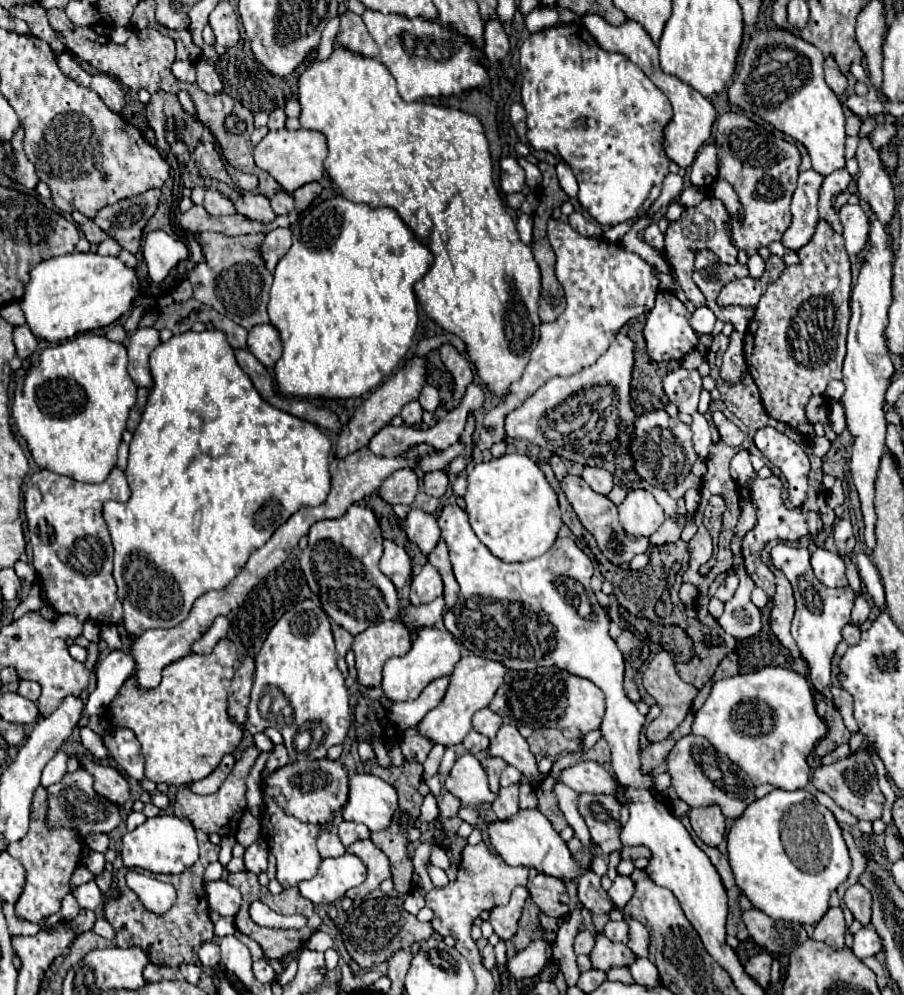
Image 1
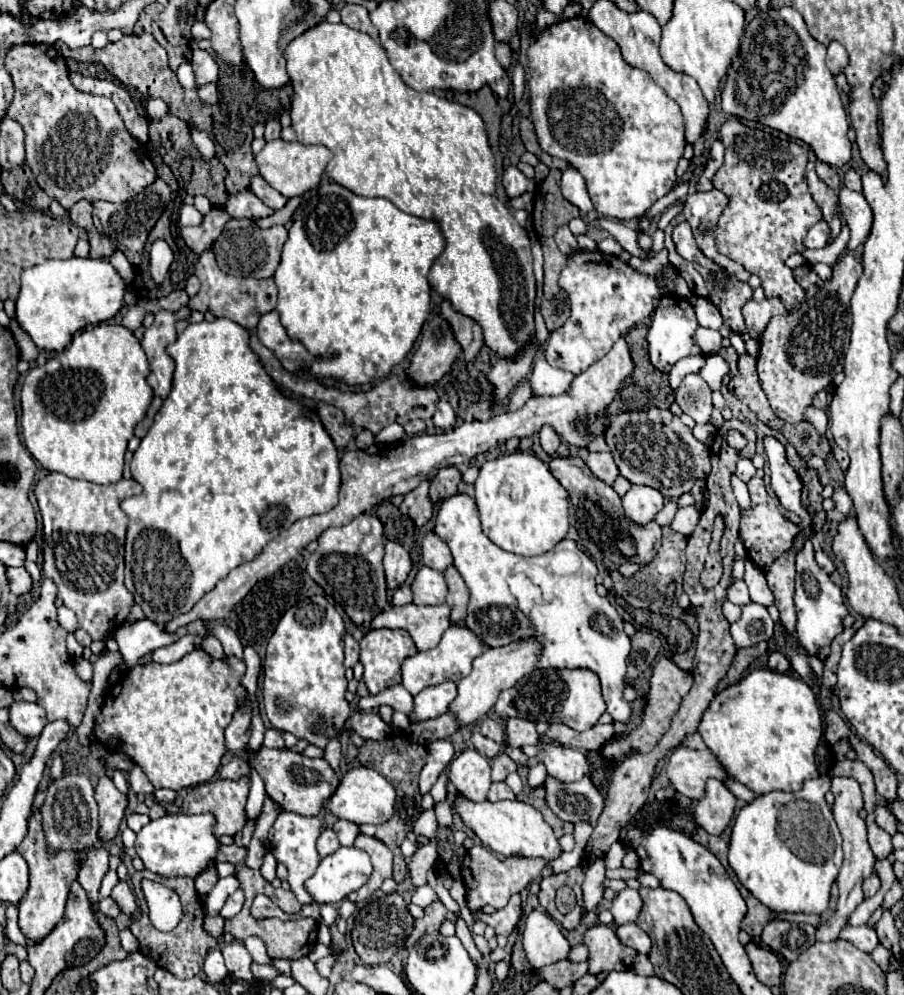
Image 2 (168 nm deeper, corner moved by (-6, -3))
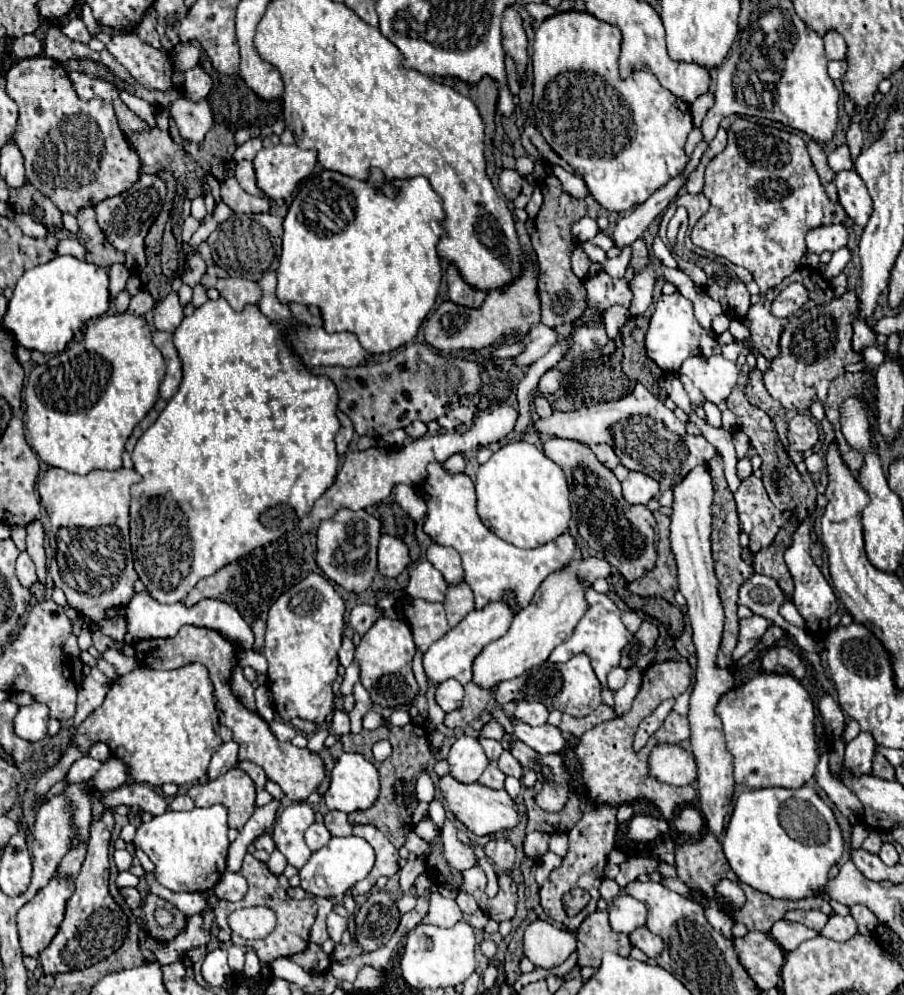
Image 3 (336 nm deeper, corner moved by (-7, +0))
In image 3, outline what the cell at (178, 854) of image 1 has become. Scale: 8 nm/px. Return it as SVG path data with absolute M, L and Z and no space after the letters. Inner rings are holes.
M221 804L193 808L189 812L167 810L151 822L141 824L133 844L151 858L155 864L155 878L161 886L173 892L203 892L211 890L227 868L227 830L227 810Z

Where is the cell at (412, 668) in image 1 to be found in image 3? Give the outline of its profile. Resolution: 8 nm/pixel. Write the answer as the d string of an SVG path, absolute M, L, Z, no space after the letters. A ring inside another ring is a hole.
M499 600L499 602L489 602L485 608L481 610L473 610L469 612L455 628L451 628L441 640L433 642L427 650L427 654L423 656L423 668L427 678L431 678L433 682L443 682L449 678L455 678L457 682L461 682L463 686L473 678L471 666L473 660L481 654L481 650L491 642L497 640L501 636L507 634L511 622L515 618L513 608L509 606L507 600Z

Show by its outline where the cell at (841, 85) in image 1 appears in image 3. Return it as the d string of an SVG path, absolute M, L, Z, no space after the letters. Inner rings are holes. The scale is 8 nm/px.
M829 30L825 36L825 52L827 52L827 58L829 60L843 60L845 54L847 54L847 44L843 40L843 36L835 30Z

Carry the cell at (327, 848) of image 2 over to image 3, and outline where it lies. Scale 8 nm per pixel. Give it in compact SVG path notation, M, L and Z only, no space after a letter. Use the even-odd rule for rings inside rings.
M313 822L309 826L309 830L305 830L305 842L307 842L307 846L311 850L323 848L329 842L329 838L331 838L331 834L329 834L329 830L321 822Z

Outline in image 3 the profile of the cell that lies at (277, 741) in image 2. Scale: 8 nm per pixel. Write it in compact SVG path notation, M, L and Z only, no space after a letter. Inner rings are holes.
M271 722L269 726L271 726L273 734L275 734L279 740L293 740L295 734L297 734L297 730L295 730L291 724L285 724L285 722Z

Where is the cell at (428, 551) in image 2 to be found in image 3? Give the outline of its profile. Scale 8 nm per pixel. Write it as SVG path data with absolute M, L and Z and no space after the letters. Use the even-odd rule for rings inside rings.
M431 544L427 550L427 560L443 574L447 584L461 584L463 582L463 566L461 566L461 556L447 546Z

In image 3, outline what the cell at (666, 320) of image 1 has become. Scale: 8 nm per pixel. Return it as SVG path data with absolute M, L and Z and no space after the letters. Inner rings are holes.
M681 292L661 294L661 298L657 300L649 330L645 334L645 350L647 356L665 372L677 372L689 356L713 356L721 352L715 334L703 330L693 314L693 304L685 296L681 296Z

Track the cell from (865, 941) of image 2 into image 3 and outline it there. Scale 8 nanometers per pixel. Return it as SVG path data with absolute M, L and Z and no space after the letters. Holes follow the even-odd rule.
M831 914L829 922L823 926L823 930L819 934L827 936L831 940L837 940L837 942L845 942L857 934L857 922L853 920L853 916Z

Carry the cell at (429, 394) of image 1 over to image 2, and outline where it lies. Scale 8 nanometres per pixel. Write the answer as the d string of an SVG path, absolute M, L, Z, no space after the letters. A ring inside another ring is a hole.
M440 399L432 419L434 419L434 425L438 429L447 430L453 427L454 421L456 421L456 413L452 411L452 407L450 407L450 403L446 399Z

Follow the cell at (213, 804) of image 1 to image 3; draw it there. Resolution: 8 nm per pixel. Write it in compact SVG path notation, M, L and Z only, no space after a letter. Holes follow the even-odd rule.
M231 768L227 774L213 782L195 784L189 788L195 806L223 804L229 808L229 828L241 830L255 810L255 784L241 770Z

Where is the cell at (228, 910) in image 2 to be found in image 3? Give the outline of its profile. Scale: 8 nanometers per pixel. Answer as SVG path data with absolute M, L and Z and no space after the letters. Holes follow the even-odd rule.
M225 872L217 886L213 888L217 898L229 900L229 902L239 902L247 894L247 882L239 872Z

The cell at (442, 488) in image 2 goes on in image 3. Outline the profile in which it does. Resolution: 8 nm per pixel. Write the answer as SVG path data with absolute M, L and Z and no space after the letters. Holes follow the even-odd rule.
M453 454L453 456L449 456L447 462L445 462L445 470L451 472L451 474L461 472L463 468L465 468L465 458L463 458L461 454Z

